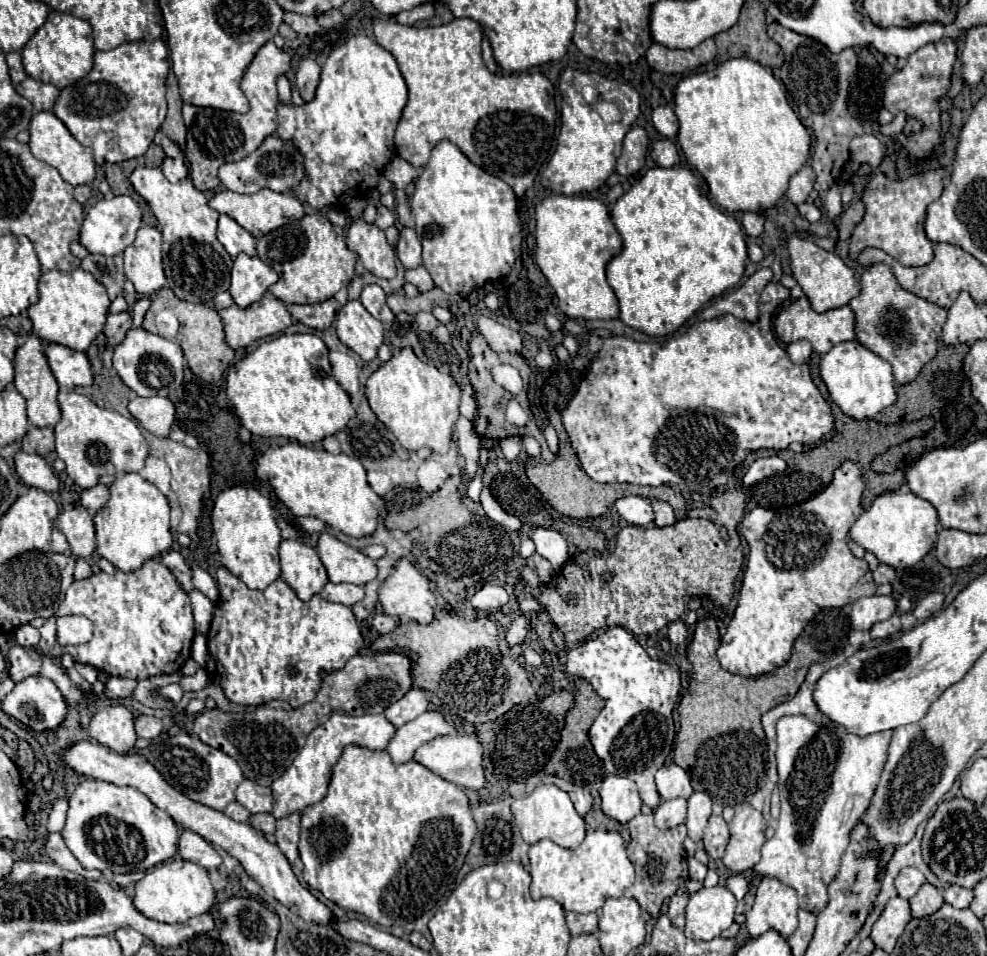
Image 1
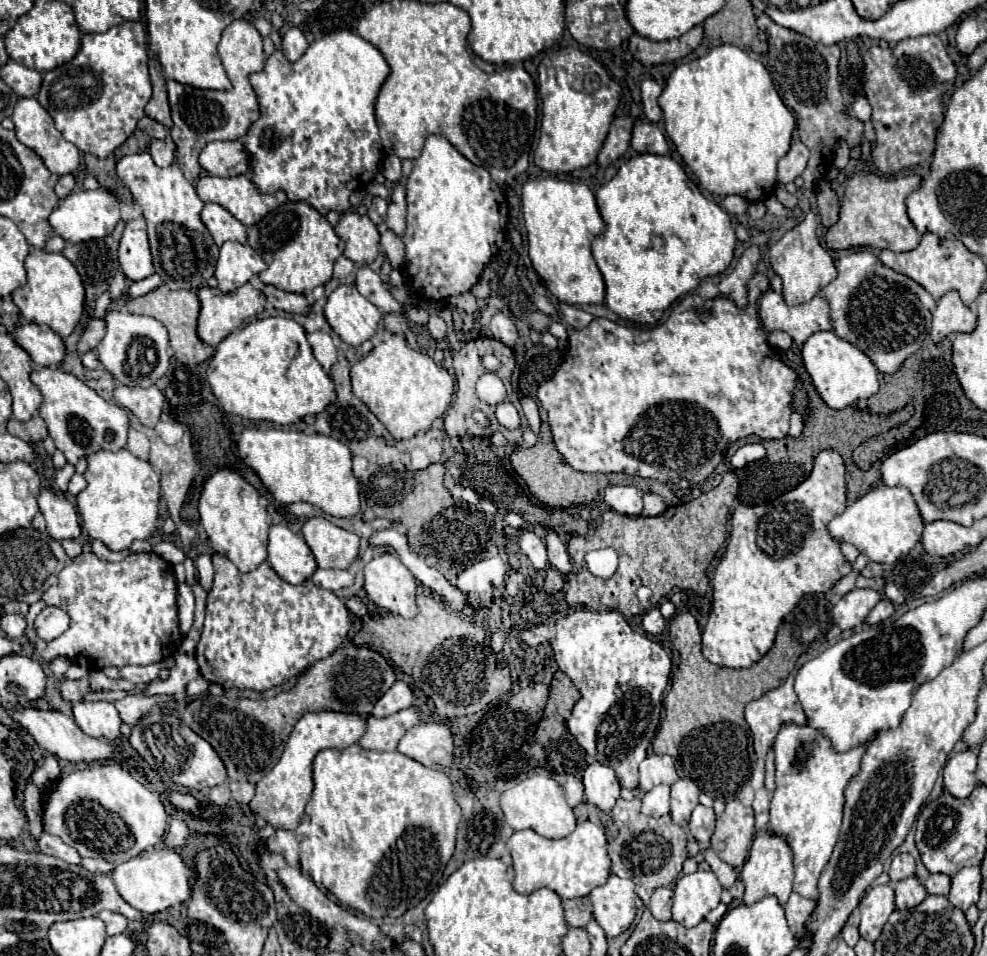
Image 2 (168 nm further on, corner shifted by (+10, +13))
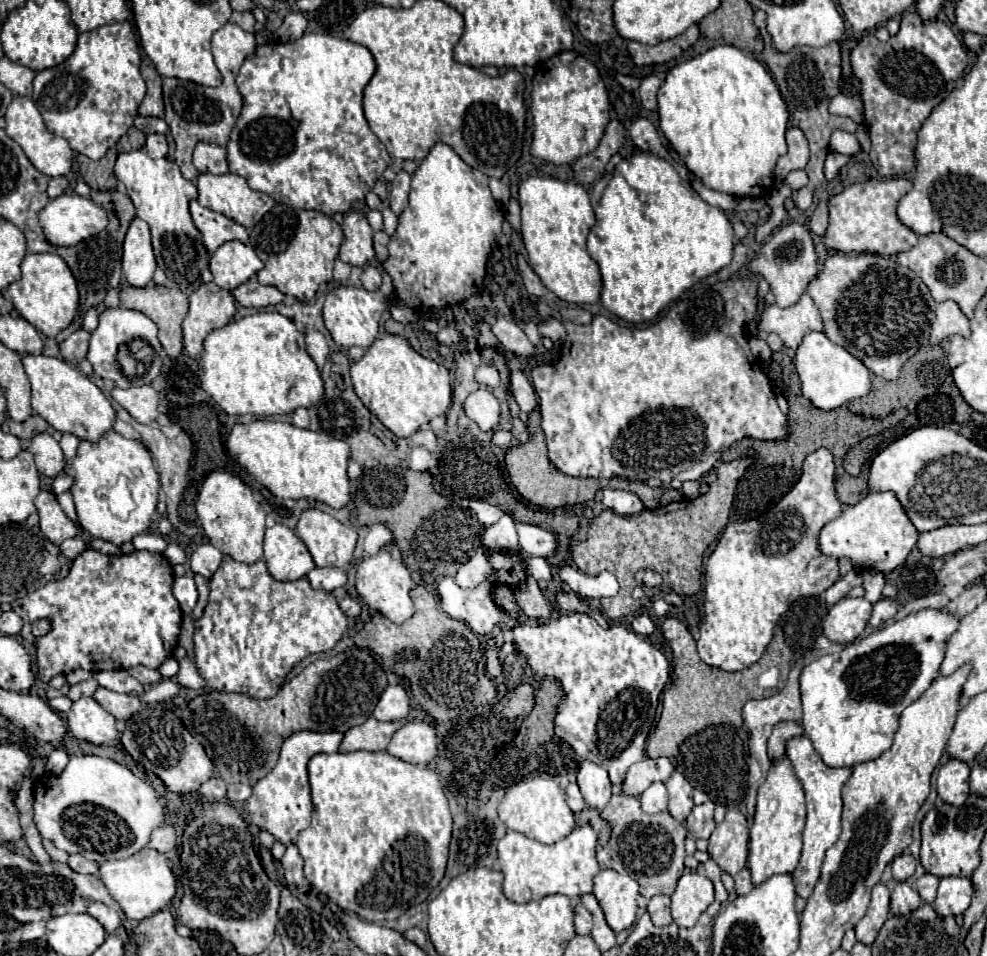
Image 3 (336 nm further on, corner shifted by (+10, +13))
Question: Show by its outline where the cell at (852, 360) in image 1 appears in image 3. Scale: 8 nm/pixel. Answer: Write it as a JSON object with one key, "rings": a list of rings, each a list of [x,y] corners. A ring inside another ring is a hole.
{"rings":[[[810,332],[804,336],[796,348],[794,366],[802,382],[802,396],[808,398],[814,408],[834,410],[870,392],[870,370],[842,346],[832,344],[822,332]]]}

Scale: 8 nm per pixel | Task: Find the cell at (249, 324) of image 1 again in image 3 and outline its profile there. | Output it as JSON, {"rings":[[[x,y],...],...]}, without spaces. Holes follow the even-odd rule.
{"rings":[[[214,282],[200,284],[188,298],[188,314],[182,324],[184,354],[196,358],[202,354],[204,338],[214,330],[226,326],[234,312],[236,300],[230,290],[218,288]]]}

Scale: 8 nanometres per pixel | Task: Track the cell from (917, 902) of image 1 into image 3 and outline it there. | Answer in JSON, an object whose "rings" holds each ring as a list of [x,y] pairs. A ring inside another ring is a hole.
{"rings":[[[898,882],[896,888],[892,890],[892,896],[890,896],[890,914],[894,914],[894,916],[910,914],[920,904],[922,904],[922,900],[910,884],[908,882]]]}

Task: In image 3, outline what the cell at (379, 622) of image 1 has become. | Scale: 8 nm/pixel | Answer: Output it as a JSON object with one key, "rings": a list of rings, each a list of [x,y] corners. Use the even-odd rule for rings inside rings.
{"rings":[[[344,598],[344,600],[340,600],[340,608],[342,608],[342,612],[346,614],[346,616],[352,616],[352,618],[356,618],[356,616],[360,616],[360,612],[362,612],[362,606],[354,600],[354,598]]]}

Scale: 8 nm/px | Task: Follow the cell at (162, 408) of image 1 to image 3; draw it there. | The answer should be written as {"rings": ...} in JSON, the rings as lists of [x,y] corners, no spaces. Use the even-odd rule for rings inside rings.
{"rings":[[[134,386],[128,390],[114,388],[112,398],[140,424],[152,424],[158,416],[158,392],[152,386]]]}

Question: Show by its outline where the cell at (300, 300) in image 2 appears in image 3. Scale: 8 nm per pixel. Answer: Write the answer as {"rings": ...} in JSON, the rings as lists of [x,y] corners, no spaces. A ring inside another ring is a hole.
{"rings":[[[250,278],[248,282],[240,284],[234,292],[232,292],[234,300],[240,306],[272,306],[272,304],[280,304],[284,300],[284,294],[274,288],[274,286],[262,286],[256,278]]]}

